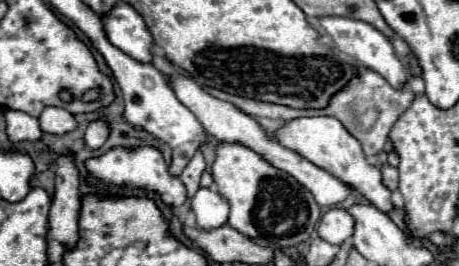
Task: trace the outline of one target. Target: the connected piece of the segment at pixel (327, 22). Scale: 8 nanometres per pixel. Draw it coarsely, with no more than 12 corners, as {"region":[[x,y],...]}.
{"region":[[323,17],[339,51],[403,89],[409,71],[373,25]]}

